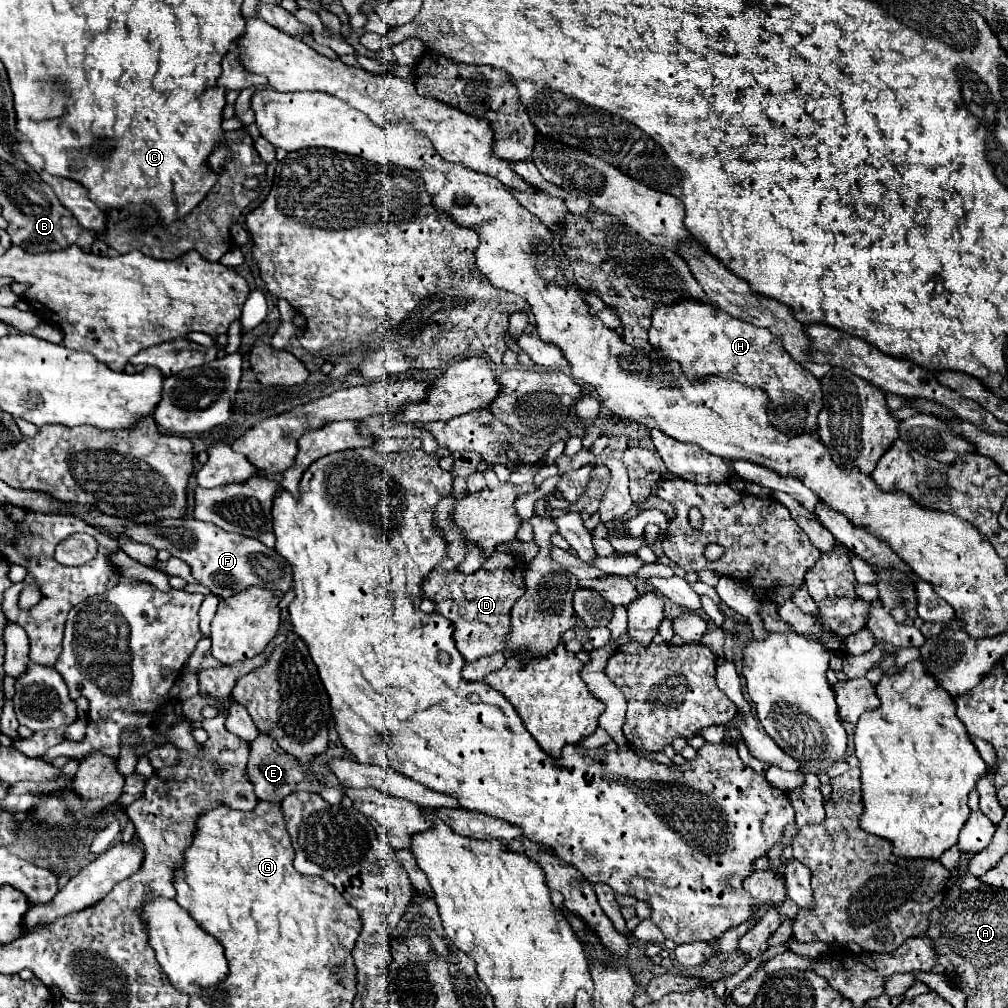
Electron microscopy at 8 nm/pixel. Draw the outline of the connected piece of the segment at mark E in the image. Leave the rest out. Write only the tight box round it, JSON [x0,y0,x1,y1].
[247,734,309,804]

